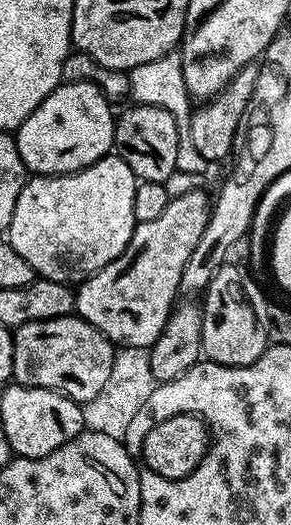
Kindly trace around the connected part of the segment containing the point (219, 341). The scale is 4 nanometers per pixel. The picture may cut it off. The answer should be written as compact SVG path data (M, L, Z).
M225 264L216 272L211 281L209 293L201 302L203 354L210 361L220 362L226 366L244 366L253 364L253 360L262 356L269 343L267 335L263 333L263 327L255 319L253 308L243 298L243 290L239 286L241 271L231 265Z

